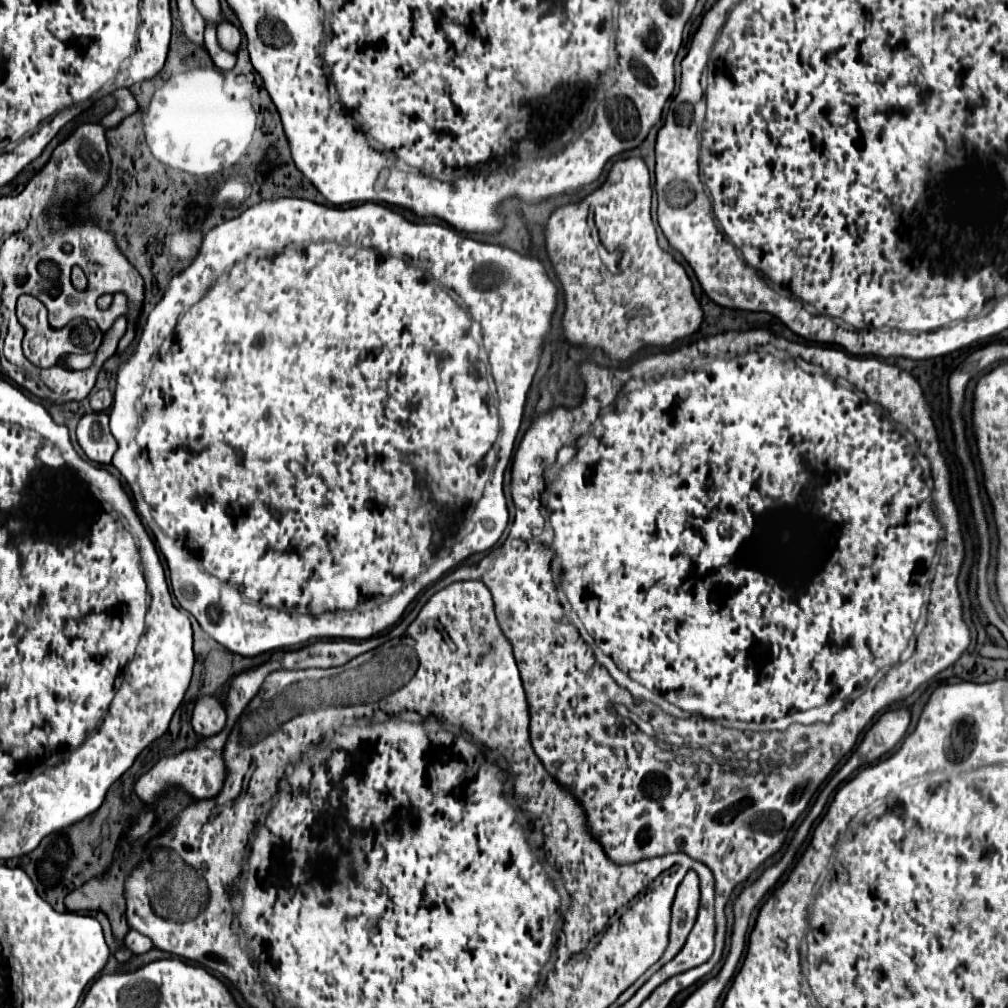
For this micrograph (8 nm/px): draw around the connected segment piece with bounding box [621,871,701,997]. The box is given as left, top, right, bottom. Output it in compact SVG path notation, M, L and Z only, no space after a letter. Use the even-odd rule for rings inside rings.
M689 871L685 875L685 879L681 881L679 889L677 889L677 897L673 903L673 919L671 919L671 945L667 947L667 951L663 953L663 957L651 967L647 969L647 973L637 979L621 997L633 997L635 991L659 969L663 967L667 961L671 961L685 945L687 935L691 933L695 921L697 921L697 911L699 911L699 899L701 899L701 891L699 891L699 877L695 871Z

